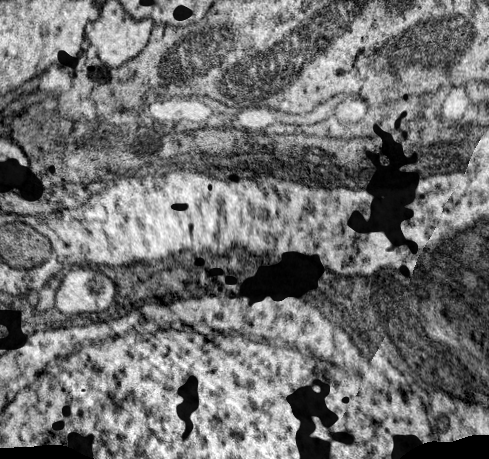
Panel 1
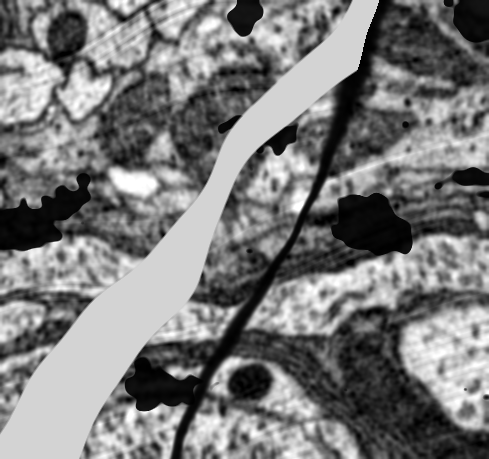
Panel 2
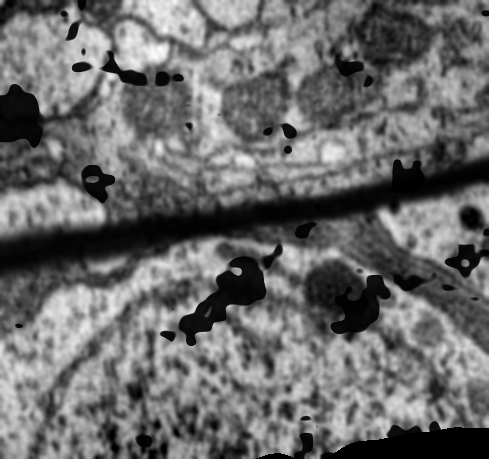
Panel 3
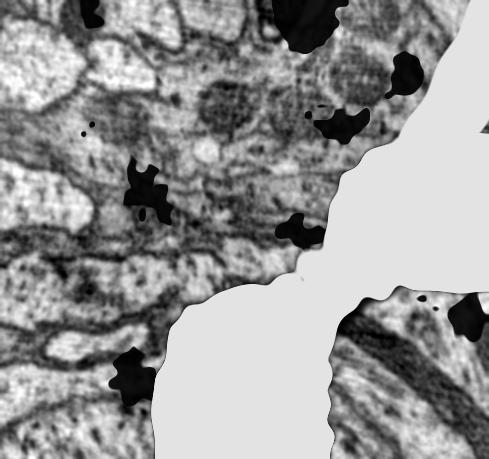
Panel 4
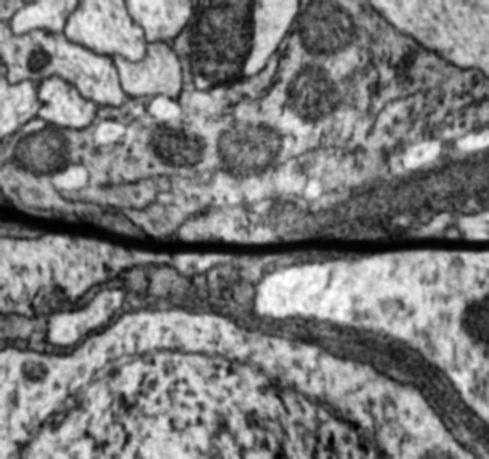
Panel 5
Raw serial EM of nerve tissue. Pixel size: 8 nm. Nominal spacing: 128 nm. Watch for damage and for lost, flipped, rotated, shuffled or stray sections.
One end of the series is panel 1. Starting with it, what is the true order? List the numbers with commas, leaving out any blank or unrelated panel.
1, 2, 3, 4, 5

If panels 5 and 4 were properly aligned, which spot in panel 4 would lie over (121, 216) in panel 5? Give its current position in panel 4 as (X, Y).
(174, 197)

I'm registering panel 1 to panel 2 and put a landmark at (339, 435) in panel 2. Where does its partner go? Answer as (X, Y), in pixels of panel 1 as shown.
(405, 341)

